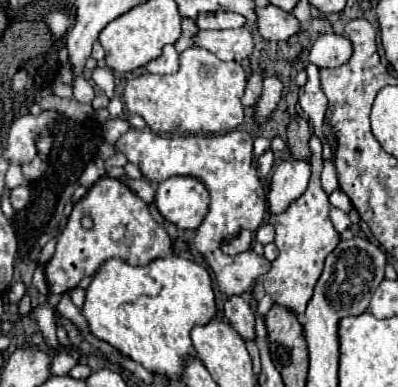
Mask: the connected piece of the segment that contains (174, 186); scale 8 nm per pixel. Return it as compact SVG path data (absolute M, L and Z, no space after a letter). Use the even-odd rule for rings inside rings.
M172 176L160 182L156 190L156 206L160 214L178 228L196 230L208 214L210 194L200 178Z

